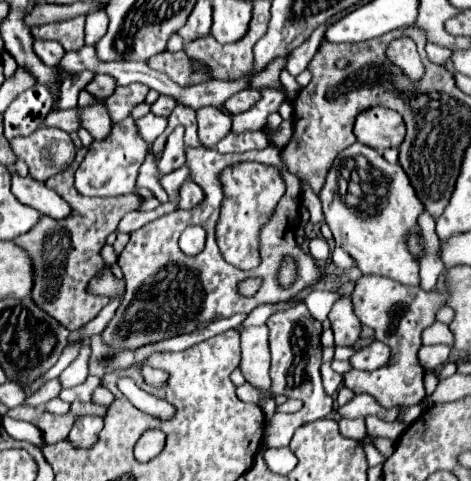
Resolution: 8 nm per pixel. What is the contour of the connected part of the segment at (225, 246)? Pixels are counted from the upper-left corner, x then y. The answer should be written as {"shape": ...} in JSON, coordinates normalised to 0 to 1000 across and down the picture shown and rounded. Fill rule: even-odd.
{"shape":[[[510,337],[467,358],[467,383],[476,391],[476,416],[467,428],[467,457],[459,466],[459,499],[476,541],[505,557],[544,557],[552,549],[548,482],[577,449],[590,416],[603,407],[603,370],[594,353],[548,337]]]}

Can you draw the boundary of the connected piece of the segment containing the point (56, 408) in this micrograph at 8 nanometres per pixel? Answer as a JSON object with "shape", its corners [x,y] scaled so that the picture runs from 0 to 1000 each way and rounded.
{"shape":[[[115,827],[115,832],[106,832],[106,836],[93,844],[93,852],[127,865],[127,861],[144,861],[144,857],[149,857],[149,840],[144,840],[144,836],[132,836],[127,827]]]}

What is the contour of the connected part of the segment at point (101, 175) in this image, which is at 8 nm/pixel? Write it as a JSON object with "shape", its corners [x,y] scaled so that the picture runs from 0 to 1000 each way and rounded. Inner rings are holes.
{"shape":[[[285,245],[238,258],[238,283],[229,291],[200,291],[187,308],[183,328],[161,353],[161,391],[178,407],[255,407],[285,399],[293,349],[318,316],[314,295],[297,283]]]}

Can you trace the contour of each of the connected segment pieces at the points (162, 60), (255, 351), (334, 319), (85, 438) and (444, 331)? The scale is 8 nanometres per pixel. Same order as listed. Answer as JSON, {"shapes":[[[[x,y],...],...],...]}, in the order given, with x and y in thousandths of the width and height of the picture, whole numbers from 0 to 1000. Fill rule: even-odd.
{"shapes":[[[[391,104],[382,108],[340,108],[323,116],[310,129],[323,146],[348,150],[357,162],[365,162],[378,175],[416,175],[416,170],[446,170],[450,158],[442,158],[442,141],[425,141],[416,125],[408,125]]],[[[531,678],[510,686],[514,707],[514,753],[510,769],[518,786],[548,802],[552,811],[573,815],[573,732],[569,732],[569,682]]],[[[722,620],[696,653],[696,665],[705,669],[713,719],[752,719],[764,703],[769,674],[747,649],[747,624]],[[718,632],[718,636],[713,636]]],[[[174,865],[157,877],[144,915],[166,931],[191,931],[204,919],[204,906],[212,894],[217,894],[217,869]]],[[[924,667],[917,678],[909,678],[900,690],[896,690],[896,715],[947,715],[947,719],[960,719],[964,715],[964,699],[953,684],[953,678]]]]}

